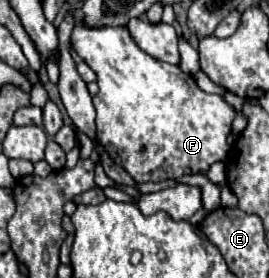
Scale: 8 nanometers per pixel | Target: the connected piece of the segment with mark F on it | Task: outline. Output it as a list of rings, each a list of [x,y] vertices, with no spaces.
[[[78,20],[72,32],[72,48],[98,76],[100,90],[94,96],[96,140],[136,182],[162,182],[184,174],[208,172],[214,162],[226,158],[230,150],[226,136],[230,134],[236,112],[222,100],[222,96],[200,90],[194,76],[184,74],[178,66],[154,60],[134,44],[124,26],[88,28]]]

